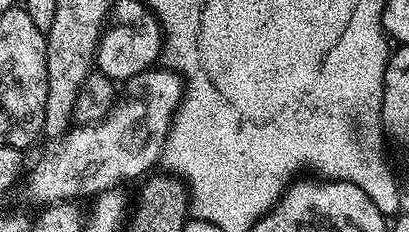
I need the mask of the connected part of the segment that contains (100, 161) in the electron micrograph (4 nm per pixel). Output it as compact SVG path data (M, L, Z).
M153 67L142 71L134 79L134 86L136 85L136 97L132 97L129 101L117 100L113 104L112 109L109 110L107 116L103 120L93 121L89 124L77 124L75 127L69 128L68 132L63 134L44 154L40 157L40 162L32 169L32 174L28 177L28 197L32 201L37 201L37 206L43 207L46 205L54 205L58 201L72 201L73 199L80 199L76 197L88 197L91 193L100 193L103 189L111 187L115 181L132 181L135 177L143 178L145 175L153 172L152 168L157 168L160 160L160 152L164 149L164 139L168 134L168 126L172 122L172 114L176 112L177 106L180 105L180 94L182 92L182 78L177 73L173 73L167 67Z

